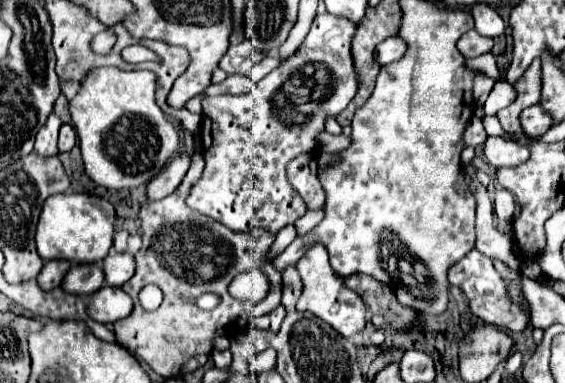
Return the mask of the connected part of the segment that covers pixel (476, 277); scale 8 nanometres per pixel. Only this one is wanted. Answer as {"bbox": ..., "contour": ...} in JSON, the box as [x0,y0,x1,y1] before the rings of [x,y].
{"bbox":[448,248,530,332],"contour":[[[476,248],[470,250],[460,262],[456,262],[448,270],[448,282],[466,292],[471,312],[484,323],[508,328],[512,332],[522,332],[530,324],[530,306],[524,308],[511,302],[506,293],[506,283],[495,270],[491,259],[478,252]]]}

